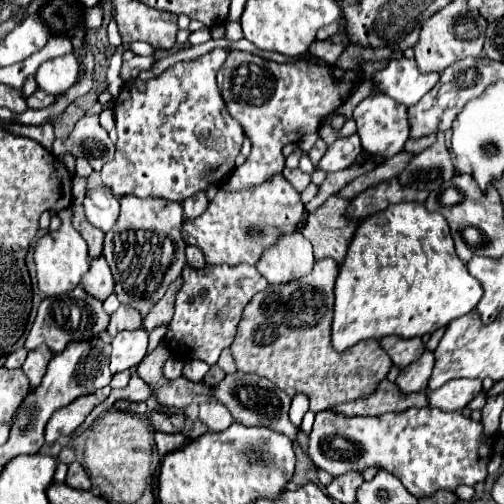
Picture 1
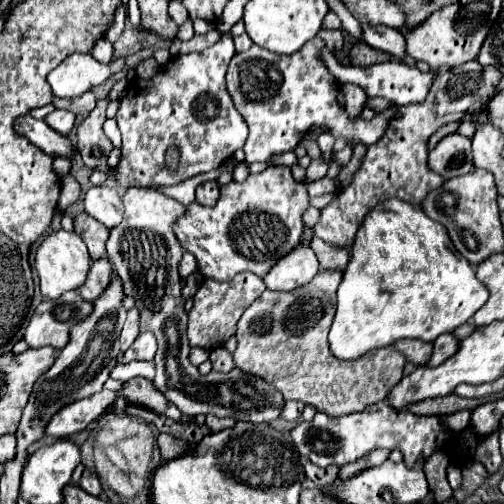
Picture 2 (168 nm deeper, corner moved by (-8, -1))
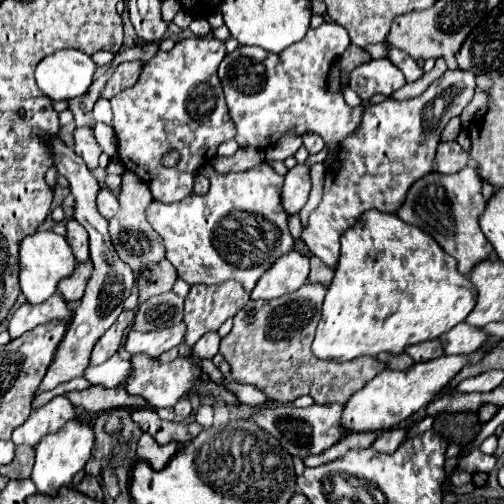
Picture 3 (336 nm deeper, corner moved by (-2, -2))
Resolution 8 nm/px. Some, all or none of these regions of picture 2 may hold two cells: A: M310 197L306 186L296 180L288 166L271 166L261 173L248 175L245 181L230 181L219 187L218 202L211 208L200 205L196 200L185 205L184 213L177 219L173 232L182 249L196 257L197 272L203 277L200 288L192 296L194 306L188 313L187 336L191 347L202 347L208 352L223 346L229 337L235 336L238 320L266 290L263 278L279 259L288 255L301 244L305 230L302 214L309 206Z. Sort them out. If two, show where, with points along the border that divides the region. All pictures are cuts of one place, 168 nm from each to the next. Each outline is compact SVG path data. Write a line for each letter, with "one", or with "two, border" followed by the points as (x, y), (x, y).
A: two, border (203, 278), (214, 278), (218, 281), (224, 281), (242, 271), (252, 272), (262, 278)

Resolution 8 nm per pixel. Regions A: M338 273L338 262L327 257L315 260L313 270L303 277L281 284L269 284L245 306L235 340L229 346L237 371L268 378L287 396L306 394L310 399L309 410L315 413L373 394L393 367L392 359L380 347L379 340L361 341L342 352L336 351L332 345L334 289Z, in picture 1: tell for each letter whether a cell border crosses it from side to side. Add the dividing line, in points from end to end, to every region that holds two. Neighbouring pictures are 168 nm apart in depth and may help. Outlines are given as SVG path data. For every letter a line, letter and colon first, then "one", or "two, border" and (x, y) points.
A: one

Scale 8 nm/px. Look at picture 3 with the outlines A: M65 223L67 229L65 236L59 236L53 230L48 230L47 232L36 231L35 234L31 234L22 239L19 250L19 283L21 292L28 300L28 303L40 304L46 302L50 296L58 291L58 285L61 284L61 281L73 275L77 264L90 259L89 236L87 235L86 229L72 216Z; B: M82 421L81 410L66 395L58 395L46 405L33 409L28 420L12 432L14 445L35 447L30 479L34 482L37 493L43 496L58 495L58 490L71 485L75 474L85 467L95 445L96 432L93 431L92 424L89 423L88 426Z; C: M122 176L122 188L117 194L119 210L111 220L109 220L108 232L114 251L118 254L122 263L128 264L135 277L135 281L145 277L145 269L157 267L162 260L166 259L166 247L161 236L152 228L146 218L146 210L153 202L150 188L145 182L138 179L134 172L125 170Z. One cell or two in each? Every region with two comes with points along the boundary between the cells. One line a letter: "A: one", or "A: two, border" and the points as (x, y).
A: two, border (65, 235), (69, 248), (78, 263)
B: two, border (80, 417), (69, 420), (56, 431), (46, 434), (35, 447)
C: one

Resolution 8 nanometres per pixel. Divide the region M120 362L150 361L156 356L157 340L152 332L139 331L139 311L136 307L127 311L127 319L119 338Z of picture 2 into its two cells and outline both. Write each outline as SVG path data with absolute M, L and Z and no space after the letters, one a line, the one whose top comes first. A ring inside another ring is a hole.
M136 307L127 311L127 319L125 319L124 326L119 338L120 355L124 354L130 348L131 343L134 342L139 333L139 311Z
M141 332L130 348L120 355L120 362L150 361L156 356L157 340L152 332Z

